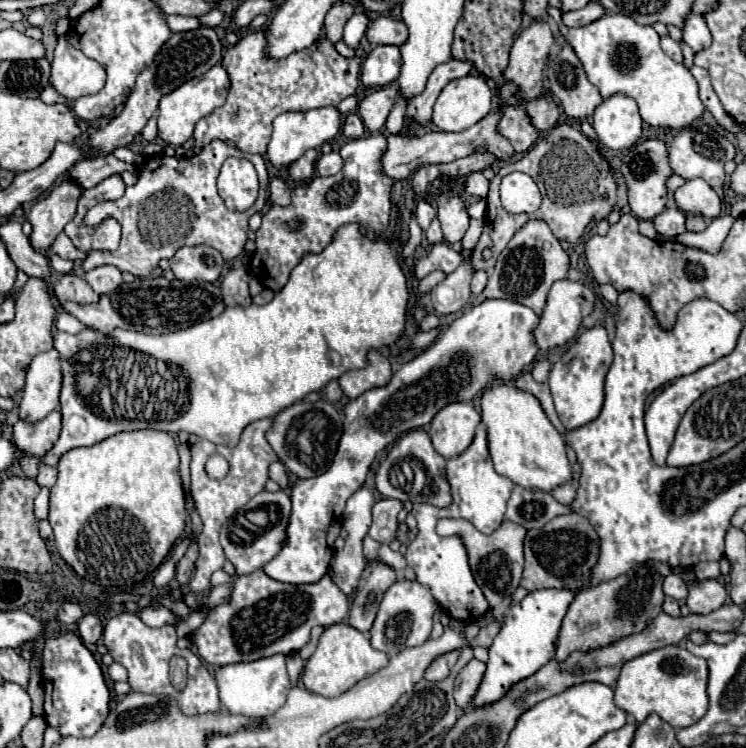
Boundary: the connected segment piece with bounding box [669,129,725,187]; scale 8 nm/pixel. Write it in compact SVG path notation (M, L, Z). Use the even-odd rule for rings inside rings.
M683 129L673 139L673 143L669 147L669 163L671 163L671 169L677 175L681 175L685 181L701 177L711 187L723 185L723 179L725 179L723 161L697 153L693 147L693 131L691 129Z

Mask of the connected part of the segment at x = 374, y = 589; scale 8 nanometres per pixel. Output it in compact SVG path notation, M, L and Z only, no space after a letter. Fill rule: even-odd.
M367 561L367 563L369 563L369 575L365 577L365 583L361 583L349 609L349 625L359 629L361 633L371 629L383 593L397 581L395 571L387 563L383 561Z

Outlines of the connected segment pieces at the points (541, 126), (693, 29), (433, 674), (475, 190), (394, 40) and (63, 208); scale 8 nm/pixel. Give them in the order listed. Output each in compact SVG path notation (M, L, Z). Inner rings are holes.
M551 95L549 97L539 97L535 101L529 101L525 105L525 109L527 109L527 115L531 117L531 123L541 133L549 131L557 123L557 119L559 119L559 109L557 109L557 105L555 105Z
M689 13L685 17L685 25L683 25L683 41L697 53L701 49L707 49L711 45L711 33L703 21L701 15L693 15Z
M449 651L449 653L445 653L445 655L439 655L439 657L427 667L425 679L427 679L427 681L441 681L441 679L445 679L457 659L459 659L459 651Z
M473 173L467 175L465 179L465 193L473 195L473 197L487 197L487 189L489 189L489 181L483 177L483 173Z
M377 17L367 27L367 41L371 45L401 45L407 39L407 27L393 17Z
M63 179L59 185L53 187L53 191L43 199L37 201L29 213L29 221L33 225L33 233L31 233L31 245L35 245L35 249L49 249L51 243L55 241L55 237L63 231L63 227L75 217L77 211L77 201L83 193L83 187L77 187L77 183L73 183L73 179Z

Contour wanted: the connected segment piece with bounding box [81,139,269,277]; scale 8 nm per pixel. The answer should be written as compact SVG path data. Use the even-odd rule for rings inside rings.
M219 139L211 141L209 145L205 145L201 149L201 153L195 153L189 159L177 159L177 157L167 157L167 155L163 155L163 157L151 157L141 167L137 183L131 185L131 187L127 187L127 191L125 191L125 195L121 199L101 201L101 203L97 203L95 207L91 207L87 211L87 215L83 219L83 225L99 225L107 217L113 217L113 219L117 219L121 223L123 235L121 235L121 245L119 245L117 251L111 251L111 253L101 253L101 251L87 253L87 257L83 259L81 267L83 267L83 271L91 271L91 269L95 269L99 265L109 263L109 265L115 265L119 271L133 273L135 277L147 277L157 267L159 259L171 259L173 253L179 247L183 247L183 245L207 245L207 247L217 249L223 255L225 261L233 261L235 257L239 257L243 253L243 245L247 241L247 231L249 231L247 221L249 221L251 213L261 211L263 205L265 205L265 201L267 201L267 193L265 193L267 185L269 185L269 177L267 177L267 167L265 167L265 161L263 161L261 155L251 155L251 153L245 155L243 151L239 151L235 147L229 147L227 143L223 143ZM231 155L235 155L235 157L247 157L255 165L255 169L259 173L259 197L257 197L255 205L249 207L247 211L231 211L231 209L227 209L225 203L223 203L223 199L217 193L217 175L219 175L219 169L223 165L223 161L227 157L231 157Z

